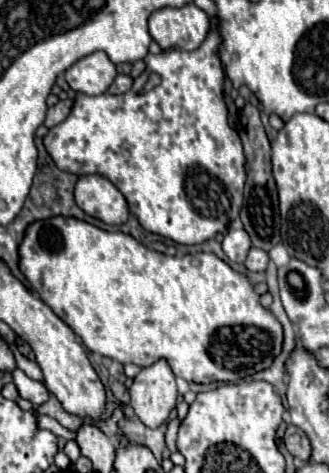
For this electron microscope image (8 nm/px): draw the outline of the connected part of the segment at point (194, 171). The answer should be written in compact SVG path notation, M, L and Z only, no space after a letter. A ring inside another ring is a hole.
M212 32L210 36L206 36L206 40L200 44L200 48L192 50L192 52L186 52L186 50L168 50L168 52L162 52L162 54L148 54L144 60L146 60L146 72L140 74L136 80L134 80L134 86L124 92L124 94L100 94L100 96L88 96L88 94L76 94L76 100L74 100L74 106L72 106L72 112L68 114L68 118L64 122L60 122L58 126L50 128L50 132L44 136L44 148L48 152L48 156L54 160L54 164L64 170L64 172L70 172L70 174L76 174L76 176L86 176L86 174L100 174L104 178L108 178L110 182L114 182L114 186L126 196L128 200L128 206L130 206L130 212L136 214L136 218L140 220L142 228L150 228L150 232L154 234L160 234L164 238L170 238L178 244L200 244L200 216L202 218L214 218L222 224L228 224L230 220L238 218L238 212L240 212L240 206L242 206L242 190L244 190L244 182L246 182L246 172L244 172L244 152L242 152L242 144L240 144L240 138L236 134L236 130L230 128L228 124L228 110L226 110L226 104L224 104L224 96L222 96L222 80L224 80L224 70L222 70L222 64L216 56L216 48L220 44L220 36L216 32ZM150 72L156 72L160 74L162 82L150 90L150 92L142 92L144 90L144 84L150 76Z

